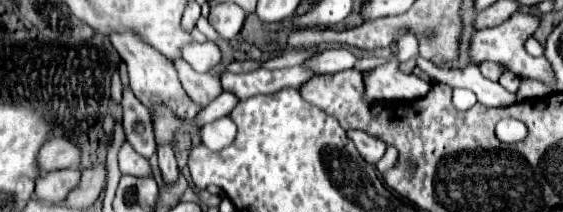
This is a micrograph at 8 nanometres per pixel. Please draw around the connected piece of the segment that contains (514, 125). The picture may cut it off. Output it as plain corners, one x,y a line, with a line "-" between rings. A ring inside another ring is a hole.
505,118
497,124
495,128
497,132
497,138
501,142
507,142
507,144
513,144
513,142
519,142
527,136
527,126
515,118

